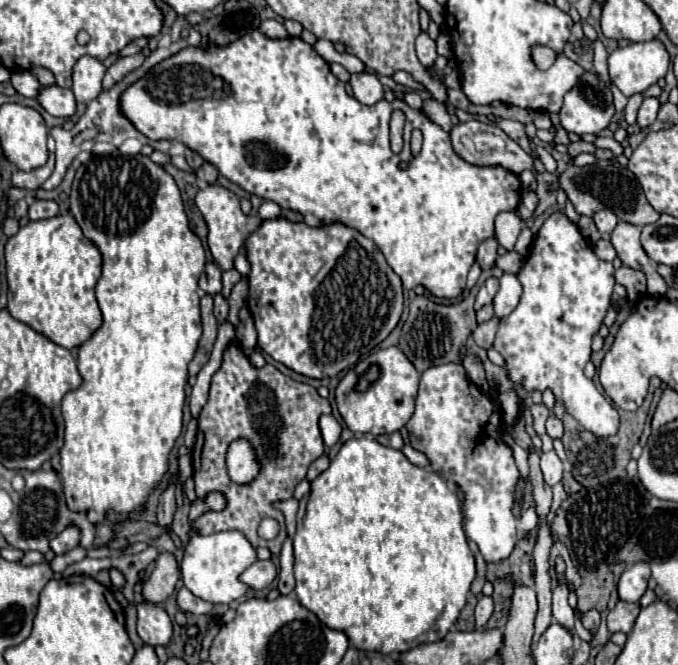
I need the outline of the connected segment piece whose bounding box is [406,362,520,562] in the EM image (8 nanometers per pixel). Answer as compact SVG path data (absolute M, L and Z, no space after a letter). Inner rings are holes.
M440 364L422 372L420 376L420 392L416 398L416 410L408 420L408 436L410 446L430 460L430 468L444 480L452 480L460 492L464 494L462 502L462 528L468 540L476 542L486 562L500 562L510 556L514 550L516 536L516 518L512 514L514 508L514 490L520 478L512 448L502 440L500 426L502 418L496 404L468 378L462 364Z

